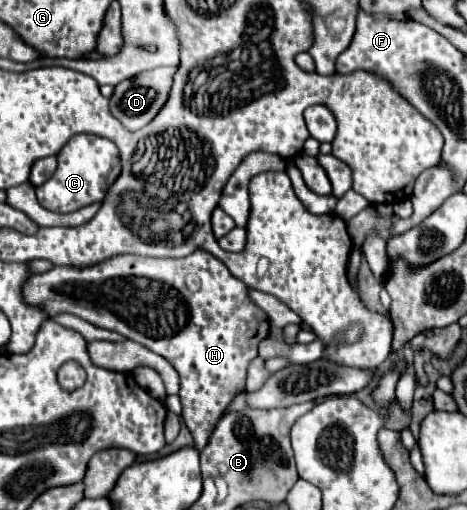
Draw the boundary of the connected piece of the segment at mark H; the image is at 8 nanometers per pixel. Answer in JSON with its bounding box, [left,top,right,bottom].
[24,250,270,450]

